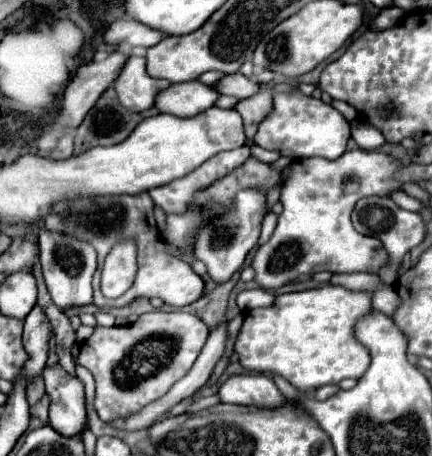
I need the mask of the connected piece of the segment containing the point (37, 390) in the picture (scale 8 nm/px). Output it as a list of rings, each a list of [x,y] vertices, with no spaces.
[[[38,378],[38,380],[30,386],[30,396],[28,396],[30,406],[36,406],[36,404],[38,404],[38,400],[40,400],[44,394],[46,394],[46,390],[44,390],[44,380],[42,380],[42,378]]]

